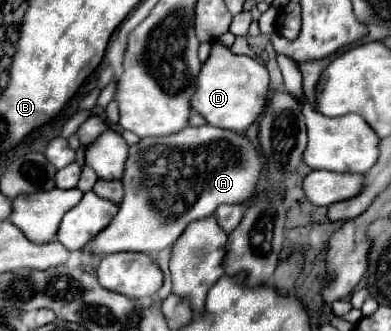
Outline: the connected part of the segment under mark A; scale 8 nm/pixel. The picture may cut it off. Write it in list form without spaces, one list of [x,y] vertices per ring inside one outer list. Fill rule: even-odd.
[[[188,126],[176,134],[160,138],[142,138],[136,146],[130,146],[130,156],[126,162],[124,174],[124,200],[120,212],[110,222],[110,226],[100,232],[84,250],[94,254],[112,254],[112,252],[142,252],[156,254],[172,246],[186,226],[194,220],[212,216],[220,204],[244,204],[254,192],[262,176],[262,158],[260,148],[254,146],[242,132],[232,132],[216,126]]]

